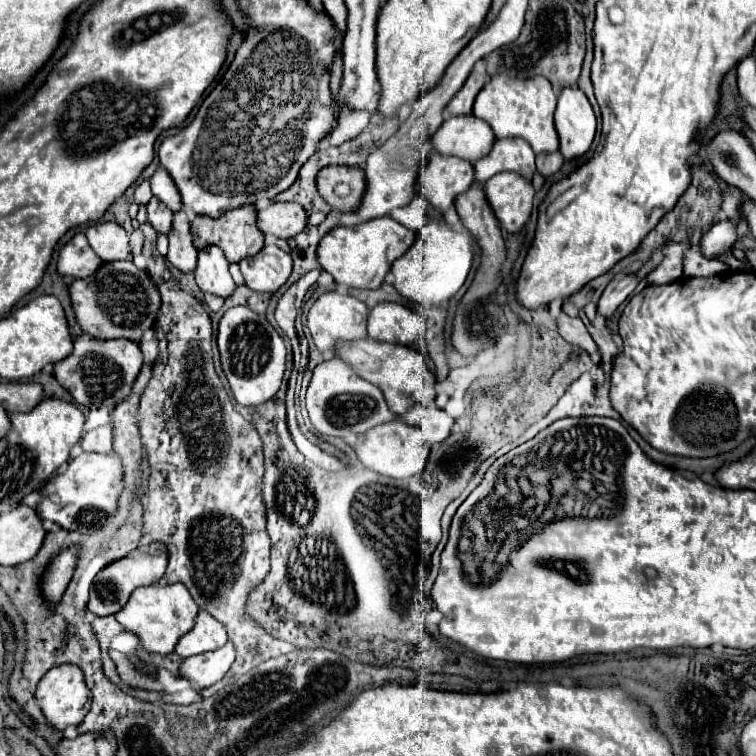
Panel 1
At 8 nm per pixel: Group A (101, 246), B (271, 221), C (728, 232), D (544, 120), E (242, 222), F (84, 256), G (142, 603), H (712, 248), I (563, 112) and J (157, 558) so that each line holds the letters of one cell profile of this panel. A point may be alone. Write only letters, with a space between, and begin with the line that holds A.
A
B
C H
D
E
F
G
I
J

